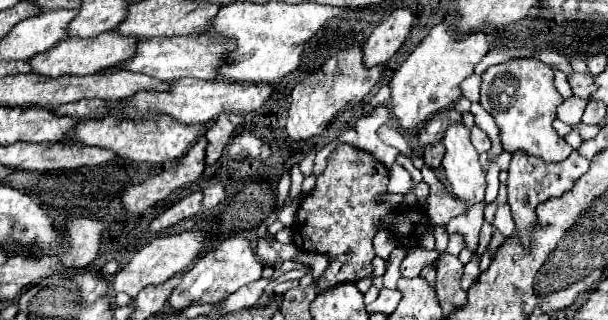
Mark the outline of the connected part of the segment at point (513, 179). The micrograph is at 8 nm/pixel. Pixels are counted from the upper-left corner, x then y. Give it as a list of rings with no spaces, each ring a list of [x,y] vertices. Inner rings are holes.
[[[514,151],[506,185],[508,185],[508,203],[512,207],[512,217],[516,221],[516,233],[522,239],[524,247],[530,247],[530,229],[536,225],[536,207],[550,197],[560,197],[586,171],[588,171],[588,161],[580,157],[578,151],[572,151],[568,159],[558,161],[558,163],[548,163],[544,159],[530,157],[522,151]]]

